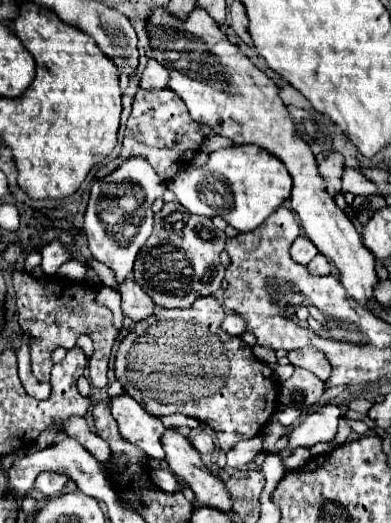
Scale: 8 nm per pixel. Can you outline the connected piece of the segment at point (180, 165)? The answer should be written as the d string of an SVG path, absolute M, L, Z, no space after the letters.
M140 89L134 97L134 109L124 131L120 155L108 165L104 165L96 173L96 177L102 179L110 171L116 171L126 161L126 157L144 157L164 181L170 181L180 169L184 169L192 161L192 157L202 145L202 139L202 127L192 121L186 105L182 105L182 99L178 99L176 93L170 93L170 89L164 89L160 93L146 93L144 89Z

